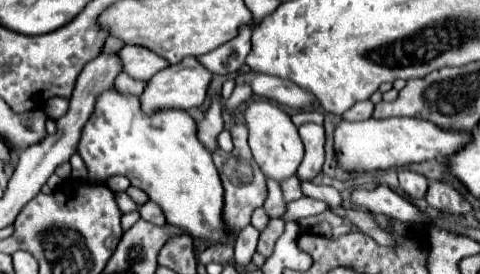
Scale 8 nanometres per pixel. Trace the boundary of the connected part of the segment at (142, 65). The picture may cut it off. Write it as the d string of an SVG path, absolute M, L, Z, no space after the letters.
M123 46L117 52L117 56L123 72L143 82L147 82L155 72L167 66L167 62L161 56L153 54L151 50L145 50L143 46Z

